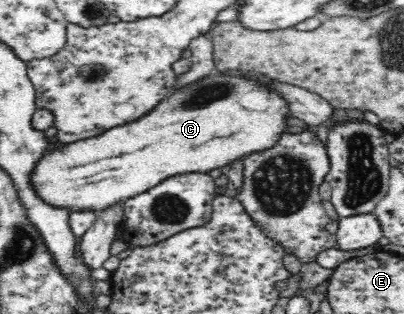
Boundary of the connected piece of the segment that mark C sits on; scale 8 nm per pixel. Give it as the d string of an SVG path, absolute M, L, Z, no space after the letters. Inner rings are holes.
M214 72L170 91L153 111L133 123L117 125L97 137L79 139L43 155L31 173L31 183L37 195L51 207L67 211L89 209L97 213L144 194L166 179L187 174L185 171L206 173L209 169L219 169L237 159L245 159L251 153L271 150L289 132L291 119L291 103L283 91L275 88L273 80L267 82L249 72Z

